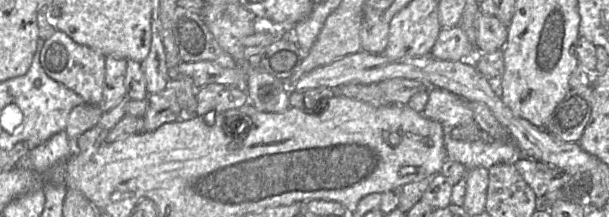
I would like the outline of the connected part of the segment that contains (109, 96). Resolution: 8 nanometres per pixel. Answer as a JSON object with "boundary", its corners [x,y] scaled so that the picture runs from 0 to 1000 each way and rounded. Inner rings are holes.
{"boundary":[[[184,253],[172,263],[172,369],[167,452],[159,484],[166,516],[176,516],[209,452],[205,336],[209,276]]]}

